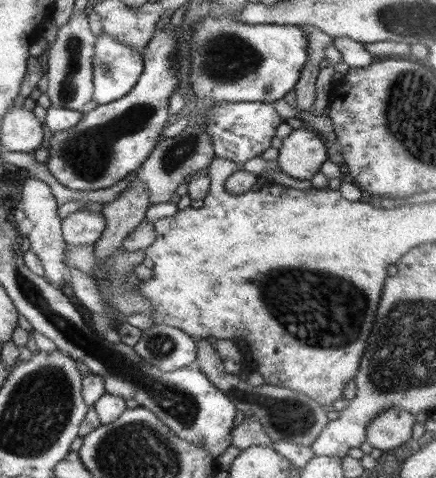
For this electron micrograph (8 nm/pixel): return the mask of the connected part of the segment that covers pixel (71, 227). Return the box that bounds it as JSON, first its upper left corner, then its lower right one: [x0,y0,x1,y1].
[60,209,104,246]

